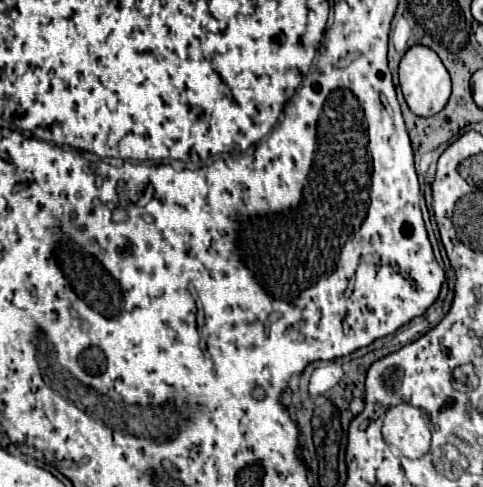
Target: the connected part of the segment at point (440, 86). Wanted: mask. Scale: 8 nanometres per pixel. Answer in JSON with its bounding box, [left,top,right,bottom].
[400,45,450,117]

